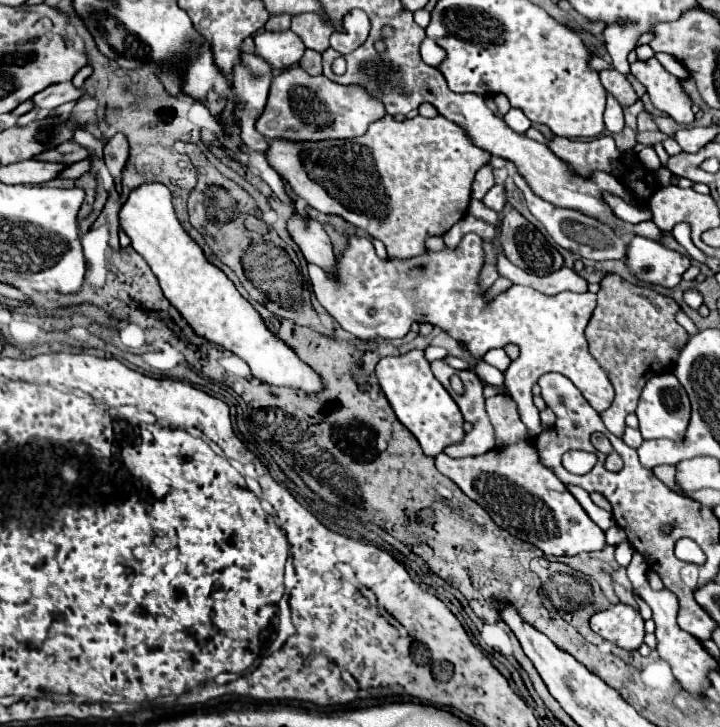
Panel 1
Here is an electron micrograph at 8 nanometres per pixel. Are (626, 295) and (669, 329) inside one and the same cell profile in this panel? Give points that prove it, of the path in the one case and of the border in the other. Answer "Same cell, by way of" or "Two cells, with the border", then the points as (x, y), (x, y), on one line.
Same cell, by way of (640, 310), (651, 332)

